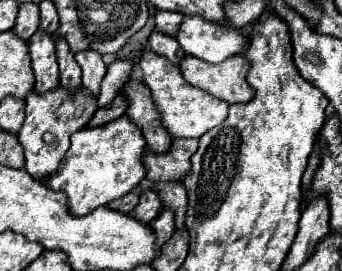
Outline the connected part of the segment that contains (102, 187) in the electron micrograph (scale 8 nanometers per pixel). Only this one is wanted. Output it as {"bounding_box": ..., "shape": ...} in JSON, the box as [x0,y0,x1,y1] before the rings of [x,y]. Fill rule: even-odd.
{"bounding_box":[42,94,146,216],"shape":[[[118,94],[108,106],[98,108],[94,118],[88,122],[88,128],[78,130],[74,136],[70,136],[70,148],[60,168],[42,180],[48,188],[66,194],[68,210],[72,216],[84,216],[98,206],[104,206],[132,192],[146,176],[142,162],[138,160],[138,156],[142,156],[142,148],[146,148],[146,142],[142,138],[142,132],[130,122],[128,116],[124,116],[126,108],[128,102],[122,94]],[[120,116],[122,120],[116,120]]]}

